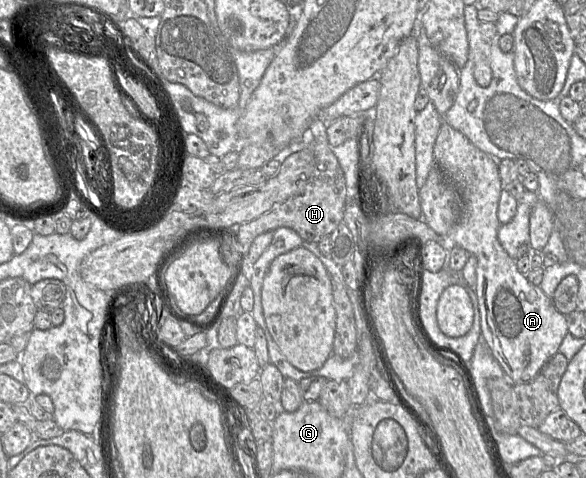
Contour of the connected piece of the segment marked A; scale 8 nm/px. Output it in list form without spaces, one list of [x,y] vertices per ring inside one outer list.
[[[442,122],[434,145],[435,166],[460,199],[460,216],[446,238],[477,258],[476,285],[481,336],[493,357],[514,384],[532,380],[554,356],[568,333],[566,316],[561,314],[539,286],[528,281],[498,240],[501,223],[497,209],[503,183],[498,161],[477,148],[461,132]]]

